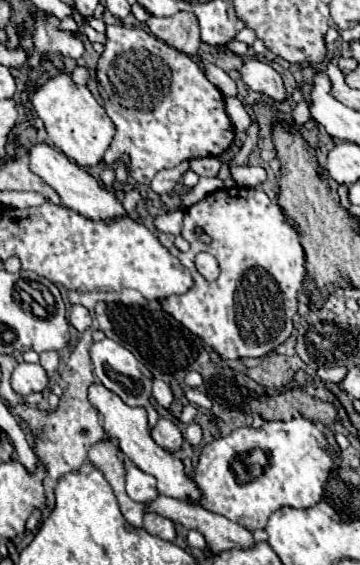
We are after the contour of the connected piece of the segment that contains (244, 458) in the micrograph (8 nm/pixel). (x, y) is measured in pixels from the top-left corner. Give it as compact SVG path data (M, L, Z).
M296 417L292 421L266 421L262 427L244 427L236 429L228 437L216 439L204 445L200 453L200 461L194 469L194 481L202 489L200 505L208 511L228 517L230 521L254 531L264 529L268 517L278 507L294 507L294 509L310 509L316 507L322 499L324 483L332 469L332 453L328 449L328 441L324 433L304 417Z

